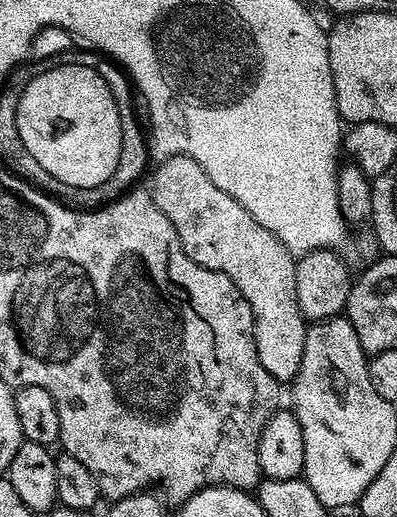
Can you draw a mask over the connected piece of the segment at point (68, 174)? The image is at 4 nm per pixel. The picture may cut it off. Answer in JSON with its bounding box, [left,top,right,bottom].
[17,63,119,186]

